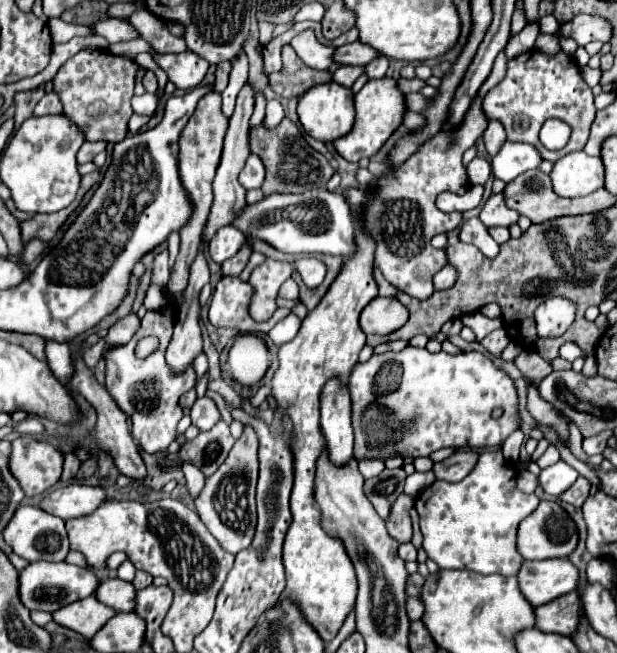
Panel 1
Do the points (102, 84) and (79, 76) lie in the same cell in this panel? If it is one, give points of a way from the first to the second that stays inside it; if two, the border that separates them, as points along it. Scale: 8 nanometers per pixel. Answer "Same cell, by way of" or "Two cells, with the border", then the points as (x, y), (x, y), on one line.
Same cell, by way of (96, 67)

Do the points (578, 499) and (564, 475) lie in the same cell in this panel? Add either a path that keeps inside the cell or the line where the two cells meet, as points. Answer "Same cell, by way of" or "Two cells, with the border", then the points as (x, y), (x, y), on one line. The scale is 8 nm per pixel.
Two cells, with the border (558, 499), (564, 492), (566, 492), (566, 490), (568, 490), (568, 488), (571, 488), (572, 484), (575, 484), (576, 480), (581, 476)

